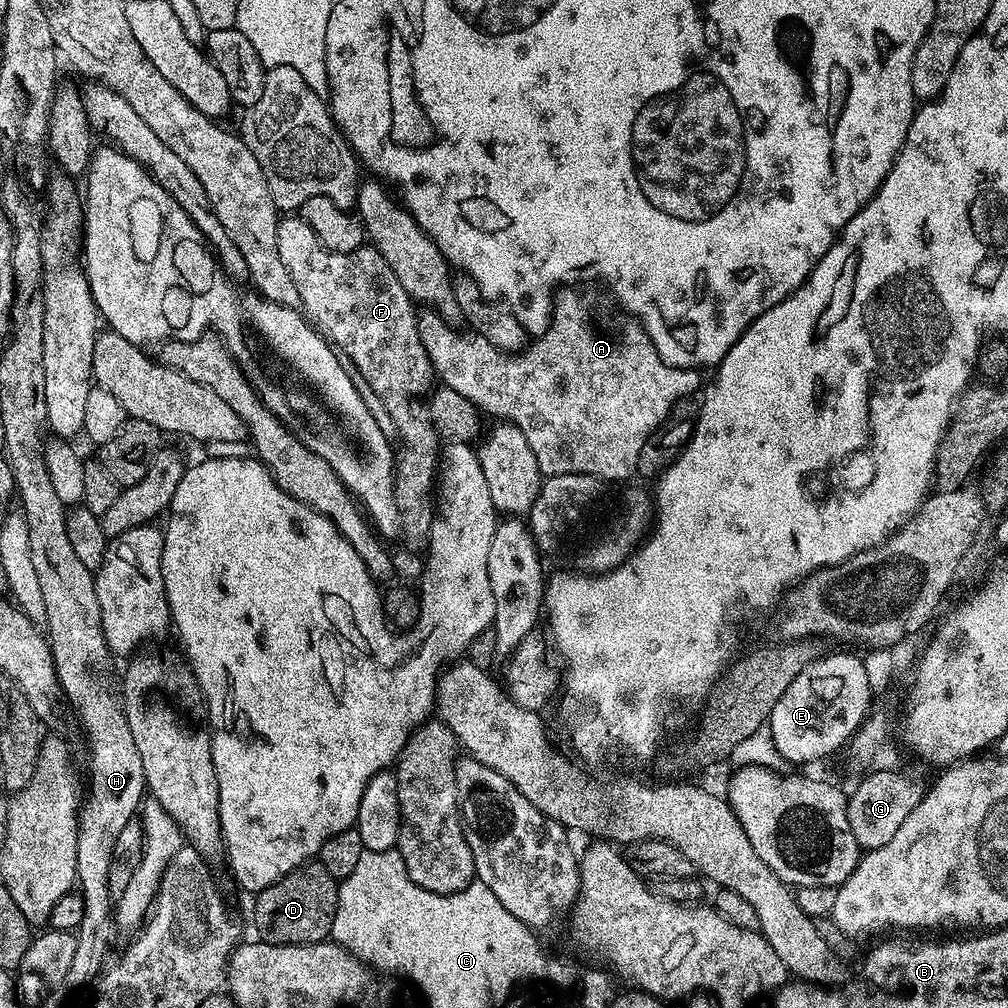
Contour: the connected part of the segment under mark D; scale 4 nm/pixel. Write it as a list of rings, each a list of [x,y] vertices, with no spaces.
[[[309,862],[286,874],[274,886],[255,893],[256,928],[265,944],[319,944],[332,935],[338,882],[319,862]]]

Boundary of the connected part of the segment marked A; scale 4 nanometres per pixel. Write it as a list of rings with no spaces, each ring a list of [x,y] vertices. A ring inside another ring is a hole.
[[[564,286],[555,293],[554,303],[550,308],[550,323],[544,332],[544,337],[537,344],[529,343],[523,350],[505,350],[494,346],[486,338],[477,336],[471,330],[455,332],[453,325],[445,320],[435,310],[424,310],[417,315],[418,332],[422,338],[422,344],[426,346],[426,354],[432,363],[433,373],[438,377],[439,383],[452,390],[456,390],[466,399],[476,404],[481,413],[496,416],[492,418],[503,418],[509,424],[516,424],[522,434],[526,434],[526,442],[530,450],[534,450],[534,458],[538,458],[538,466],[545,477],[557,476],[558,474],[586,474],[587,476],[598,476],[601,481],[624,480],[628,475],[636,472],[638,454],[642,454],[642,442],[650,438],[652,431],[668,417],[672,407],[682,399],[691,397],[696,387],[699,389],[701,373],[695,368],[676,368],[673,364],[660,357],[651,336],[646,334],[643,323],[635,315],[629,314],[619,307],[614,306],[611,295],[599,292],[596,288],[576,288],[580,286]]]

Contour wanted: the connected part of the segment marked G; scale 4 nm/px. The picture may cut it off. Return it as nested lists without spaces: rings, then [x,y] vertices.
[[[884,768],[881,772],[872,772],[860,780],[860,785],[848,796],[848,817],[850,818],[850,830],[854,830],[854,838],[867,850],[886,846],[894,834],[910,818],[910,813],[918,802],[922,802],[926,791],[926,780],[916,772],[891,772]]]

